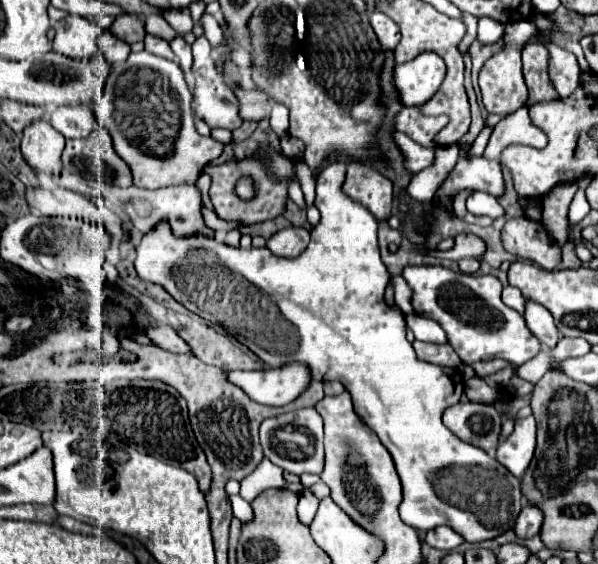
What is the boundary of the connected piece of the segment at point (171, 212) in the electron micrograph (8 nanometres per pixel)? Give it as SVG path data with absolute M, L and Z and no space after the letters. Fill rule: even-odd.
M62 174L58 178L58 186L64 186L72 192L78 192L82 196L102 196L106 206L116 212L118 216L130 218L132 226L136 230L150 232L150 228L156 228L156 224L160 222L168 222L172 232L176 232L176 236L216 236L216 232L212 228L208 228L204 224L204 216L202 216L202 194L196 186L176 186L176 188L160 188L160 190L144 190L144 188L116 188L110 184L102 184L100 180L86 180L82 176L74 176L74 174Z

